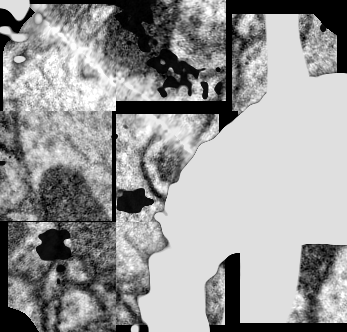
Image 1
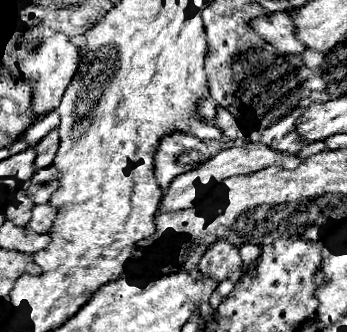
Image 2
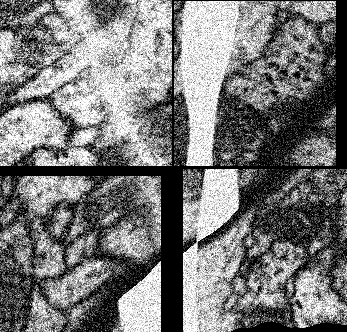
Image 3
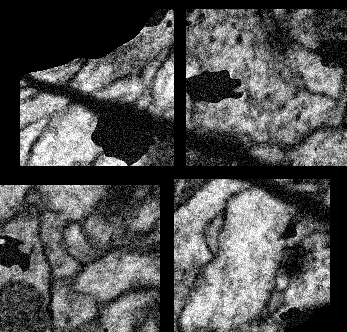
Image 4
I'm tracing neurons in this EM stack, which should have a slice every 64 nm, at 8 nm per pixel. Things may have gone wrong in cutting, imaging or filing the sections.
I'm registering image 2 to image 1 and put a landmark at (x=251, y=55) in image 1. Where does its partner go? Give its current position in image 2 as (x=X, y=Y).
(x=318, y=160)

